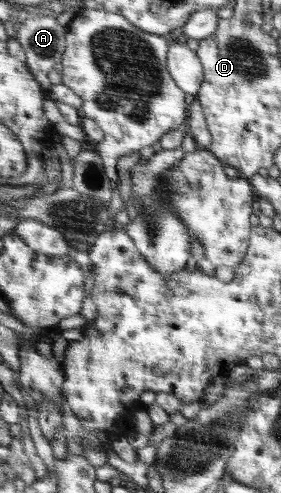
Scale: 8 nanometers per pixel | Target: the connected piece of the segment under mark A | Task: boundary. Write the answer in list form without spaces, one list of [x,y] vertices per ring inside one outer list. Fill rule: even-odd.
[[[48,16],[28,17],[17,29],[16,40],[24,49],[25,64],[29,65],[29,72],[47,93],[52,86],[47,77],[54,65],[60,63],[65,34],[66,27]]]

